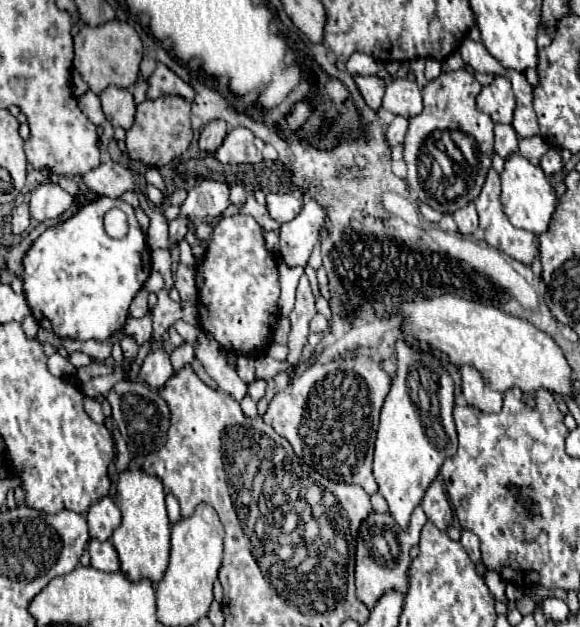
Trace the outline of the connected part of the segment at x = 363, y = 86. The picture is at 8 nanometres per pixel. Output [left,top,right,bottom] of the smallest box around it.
[355,76,385,110]

